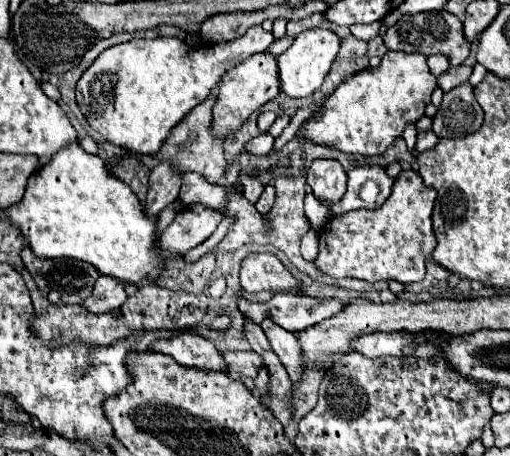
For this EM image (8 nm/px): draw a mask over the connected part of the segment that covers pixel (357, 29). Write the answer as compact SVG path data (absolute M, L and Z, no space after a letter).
M372 23L372 25L350 25L350 31L356 39L364 39L364 41L370 41L372 37L380 35L380 29L382 29L382 23Z

